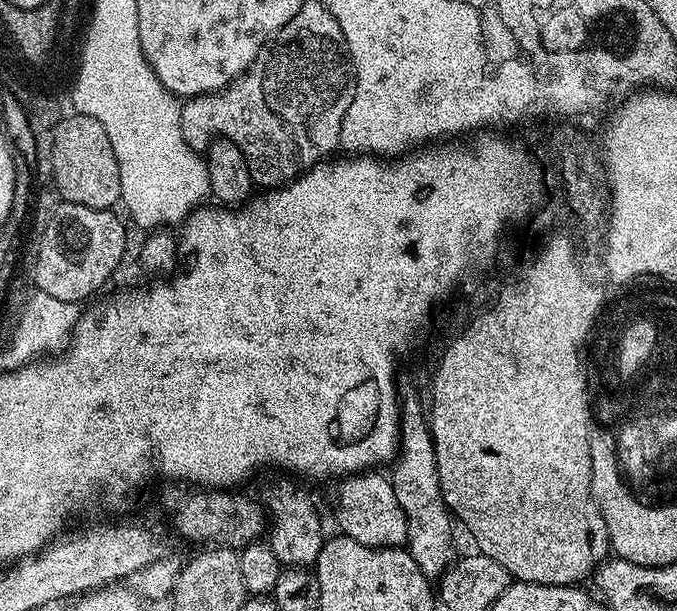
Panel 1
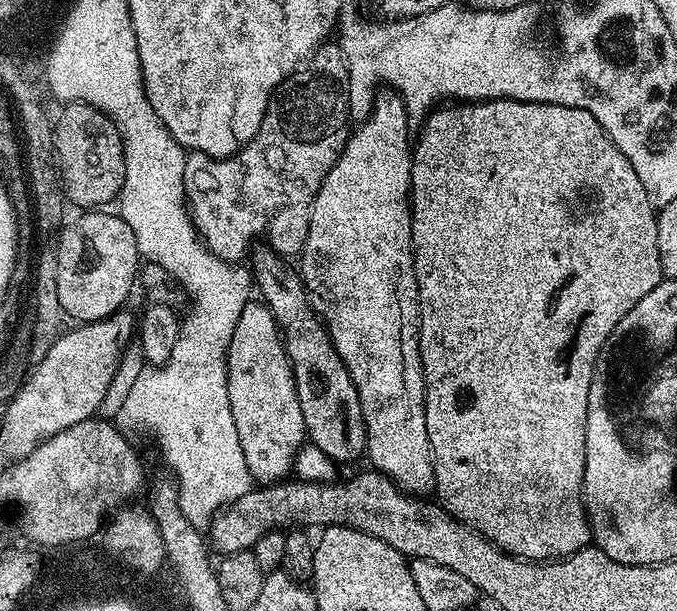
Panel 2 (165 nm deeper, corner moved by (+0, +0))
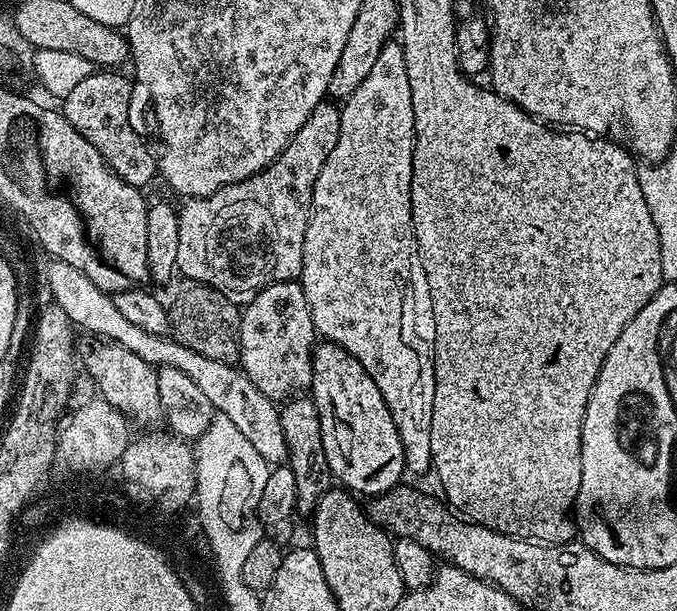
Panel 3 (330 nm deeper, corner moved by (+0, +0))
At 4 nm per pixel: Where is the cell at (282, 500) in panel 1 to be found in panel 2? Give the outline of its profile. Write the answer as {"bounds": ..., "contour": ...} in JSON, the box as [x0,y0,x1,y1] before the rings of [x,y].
{"bounds":[228,302,306,486],"contour":[[[263,302],[248,303],[238,318],[238,326],[234,326],[234,338],[230,338],[228,347],[228,389],[234,426],[238,426],[238,442],[242,442],[242,454],[246,454],[246,466],[253,481],[267,486],[289,479],[296,467],[298,450],[306,442],[304,419],[296,393],[292,363],[288,361],[280,326],[267,304]]]}

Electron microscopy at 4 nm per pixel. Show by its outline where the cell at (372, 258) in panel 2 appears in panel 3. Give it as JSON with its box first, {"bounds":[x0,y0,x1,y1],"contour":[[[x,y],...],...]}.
{"bounds":[298,42,434,473],"contour":[[[399,42],[383,44],[378,50],[378,59],[370,74],[350,94],[350,98],[343,101],[340,108],[340,133],[334,150],[330,150],[330,158],[326,158],[326,166],[322,166],[322,174],[318,174],[318,182],[314,182],[312,195],[312,209],[304,235],[304,257],[302,270],[298,277],[304,287],[306,302],[310,306],[310,318],[314,322],[317,333],[325,341],[342,346],[374,378],[374,386],[382,390],[382,398],[394,418],[394,426],[398,426],[398,438],[402,438],[404,451],[404,466],[409,473],[426,473],[430,457],[430,418],[433,415],[432,392],[434,391],[434,366],[432,365],[432,350],[429,341],[420,337],[420,328],[416,325],[416,300],[412,297],[412,268],[414,272],[414,237],[412,235],[412,199],[410,198],[410,182],[412,181],[412,163],[414,162],[414,102],[410,102],[410,78],[406,78],[406,54],[402,54]]]}

